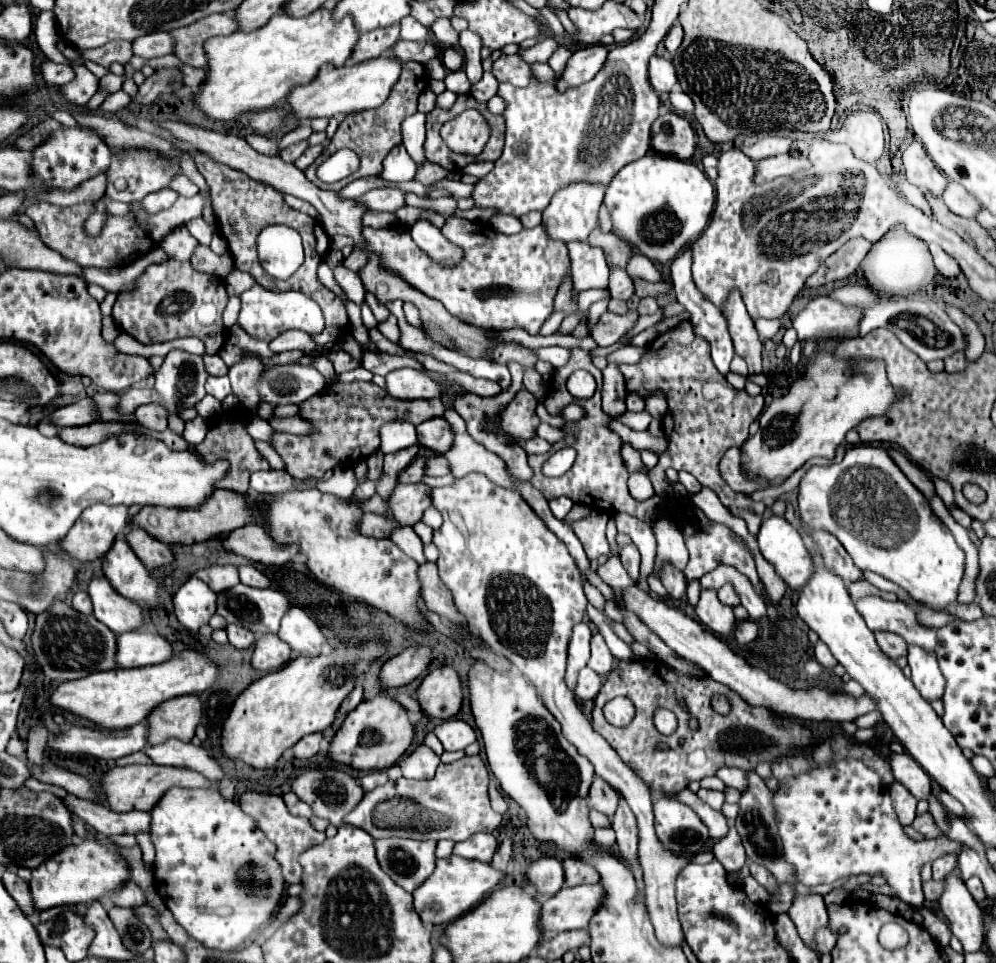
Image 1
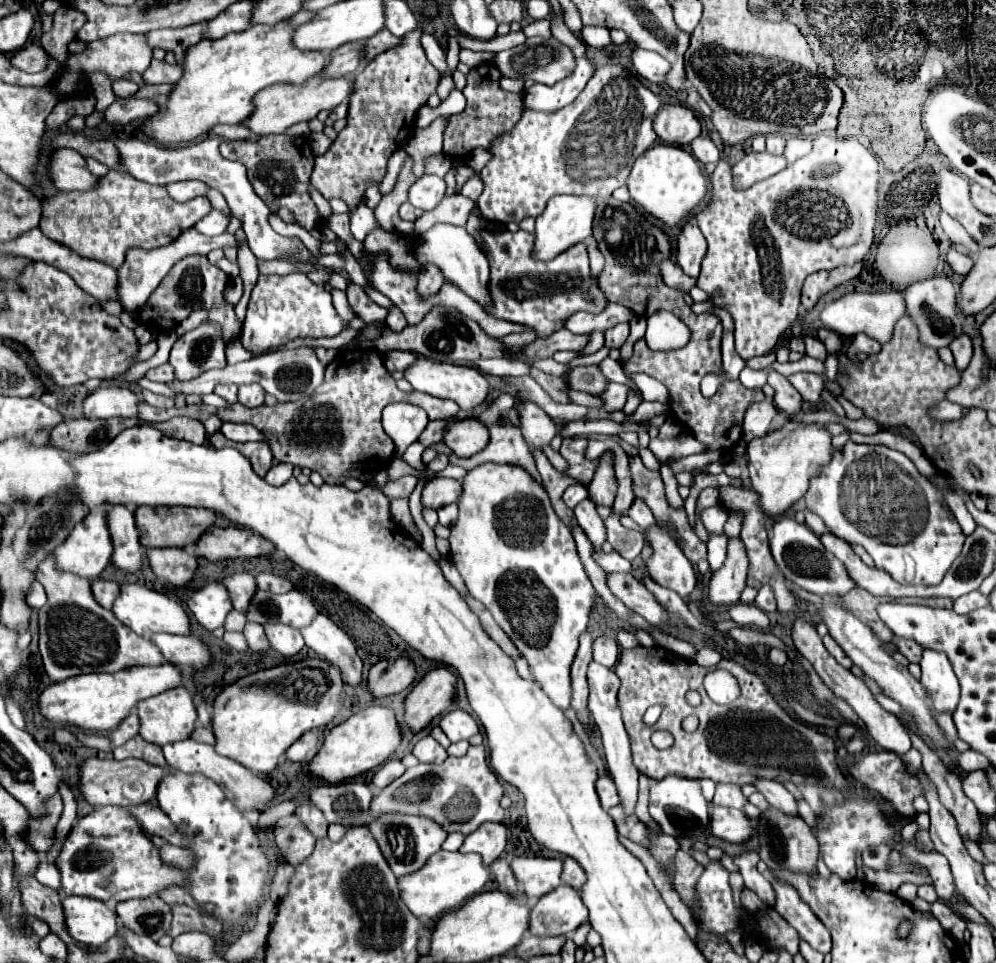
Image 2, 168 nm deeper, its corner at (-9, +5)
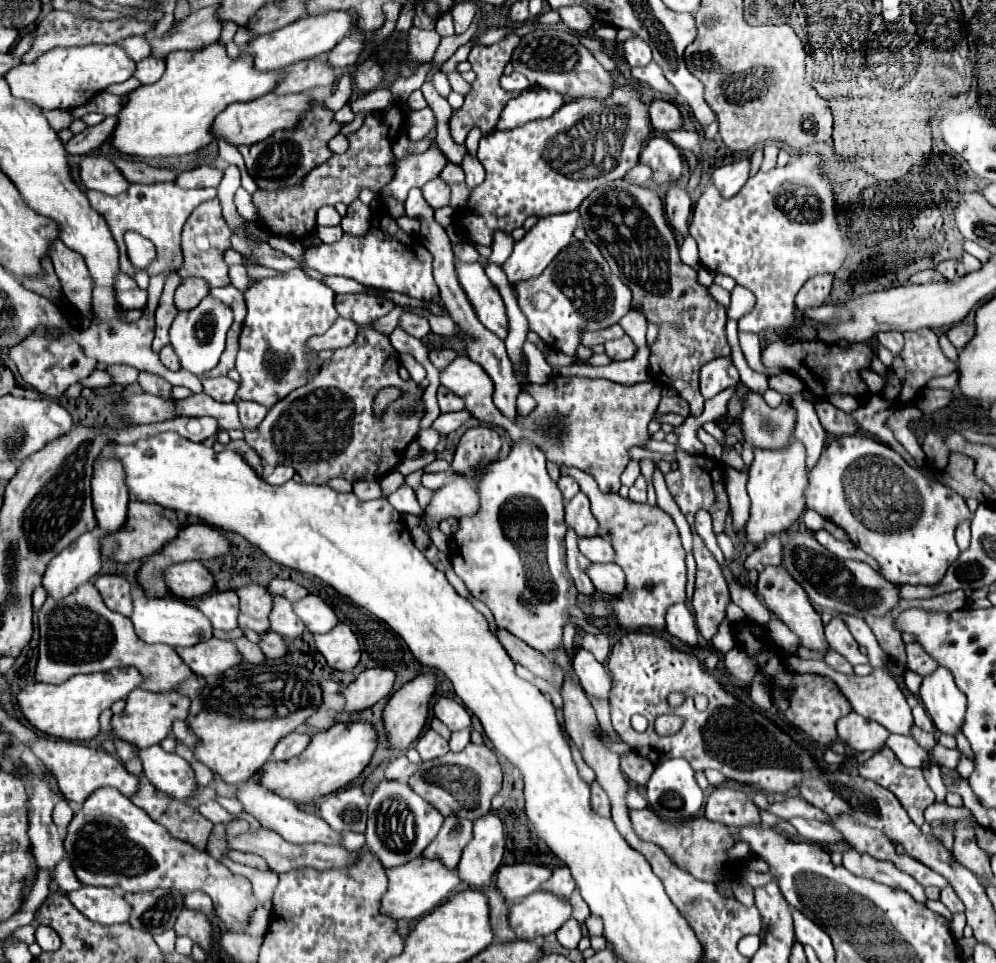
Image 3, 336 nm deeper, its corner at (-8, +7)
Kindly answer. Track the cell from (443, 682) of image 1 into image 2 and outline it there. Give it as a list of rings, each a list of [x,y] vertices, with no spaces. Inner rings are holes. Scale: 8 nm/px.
[[[445,669],[429,671],[405,699],[405,725],[409,731],[419,733],[433,717],[447,711],[453,703],[457,677]]]

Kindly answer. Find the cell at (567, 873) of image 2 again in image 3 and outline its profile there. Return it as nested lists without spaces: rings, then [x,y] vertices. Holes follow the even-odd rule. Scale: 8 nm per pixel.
[[[560,865],[554,869],[554,875],[546,881],[546,891],[554,891],[554,895],[566,895],[570,897],[574,891],[574,879],[570,875],[570,869],[566,865]]]

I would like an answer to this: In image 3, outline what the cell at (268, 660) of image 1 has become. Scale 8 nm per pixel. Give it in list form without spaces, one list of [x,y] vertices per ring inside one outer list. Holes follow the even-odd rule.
[[[274,597],[274,607],[270,611],[270,627],[284,639],[298,639],[304,633],[302,621],[294,615],[288,599]]]

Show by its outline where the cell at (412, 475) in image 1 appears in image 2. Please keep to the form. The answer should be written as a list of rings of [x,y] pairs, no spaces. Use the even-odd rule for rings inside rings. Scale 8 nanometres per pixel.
[[[405,475],[401,479],[395,479],[395,481],[387,481],[383,487],[383,493],[387,493],[389,499],[397,499],[397,497],[409,497],[411,491],[415,489],[417,485],[417,477],[415,475]]]

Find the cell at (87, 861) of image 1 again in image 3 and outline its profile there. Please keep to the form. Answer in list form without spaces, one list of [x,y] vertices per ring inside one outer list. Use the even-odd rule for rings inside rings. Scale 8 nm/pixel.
[[[112,787],[90,795],[82,809],[72,817],[64,849],[76,879],[82,885],[120,887],[124,893],[152,891],[158,887],[182,893],[198,889],[210,895],[218,917],[232,931],[240,931],[246,925],[248,915],[256,909],[256,899],[248,879],[230,873],[206,851],[198,851],[196,847],[170,837],[162,825],[154,823],[146,815],[146,811],[136,807],[124,795],[118,795]]]

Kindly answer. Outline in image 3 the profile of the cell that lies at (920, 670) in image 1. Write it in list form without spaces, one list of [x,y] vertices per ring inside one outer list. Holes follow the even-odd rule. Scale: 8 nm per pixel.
[[[938,667],[928,673],[918,695],[934,725],[942,733],[954,735],[960,731],[966,711],[966,695],[956,687],[954,677],[946,667]]]

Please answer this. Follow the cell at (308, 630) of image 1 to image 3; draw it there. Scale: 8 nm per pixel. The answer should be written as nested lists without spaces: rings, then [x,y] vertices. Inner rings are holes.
[[[338,623],[328,633],[316,633],[314,645],[324,655],[328,667],[336,671],[352,671],[360,661],[358,639],[346,623]]]

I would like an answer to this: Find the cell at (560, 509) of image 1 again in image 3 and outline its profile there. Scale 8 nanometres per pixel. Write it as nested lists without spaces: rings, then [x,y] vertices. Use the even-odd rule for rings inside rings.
[[[560,477],[560,479],[558,479],[558,489],[562,491],[564,501],[570,501],[570,499],[580,491],[578,483],[576,483],[574,479],[570,479],[570,477]]]

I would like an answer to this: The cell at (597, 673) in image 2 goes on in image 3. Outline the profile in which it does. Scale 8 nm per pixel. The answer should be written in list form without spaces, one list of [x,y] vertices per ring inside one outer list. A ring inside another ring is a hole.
[[[578,649],[574,657],[574,671],[588,695],[596,699],[604,699],[604,701],[610,699],[612,677],[608,669],[594,659],[594,655],[590,655],[584,649]]]

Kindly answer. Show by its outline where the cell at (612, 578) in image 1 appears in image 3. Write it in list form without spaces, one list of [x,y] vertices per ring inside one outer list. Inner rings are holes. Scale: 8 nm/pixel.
[[[600,535],[580,539],[578,547],[592,563],[614,563],[614,547]]]

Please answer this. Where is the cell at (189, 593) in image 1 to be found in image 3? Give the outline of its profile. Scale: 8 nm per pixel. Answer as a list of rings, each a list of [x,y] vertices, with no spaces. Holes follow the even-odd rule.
[[[210,591],[200,597],[196,605],[212,623],[214,629],[236,629],[238,617],[238,595],[234,591]]]

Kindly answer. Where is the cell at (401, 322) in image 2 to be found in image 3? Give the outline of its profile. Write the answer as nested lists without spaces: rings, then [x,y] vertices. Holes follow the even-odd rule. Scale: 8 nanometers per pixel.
[[[402,313],[400,321],[398,321],[398,327],[404,329],[408,335],[418,337],[418,339],[422,339],[424,335],[430,333],[428,321],[424,317],[420,317],[420,315],[414,315],[414,313]]]

